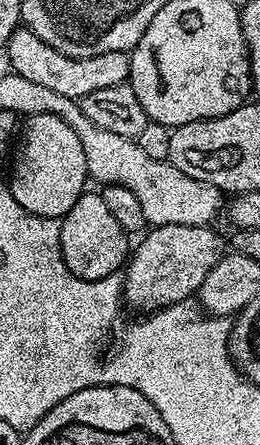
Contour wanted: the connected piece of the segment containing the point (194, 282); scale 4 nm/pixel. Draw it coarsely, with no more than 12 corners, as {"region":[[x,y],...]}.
{"region":[[157,225],[130,254],[124,302],[194,298],[225,256],[211,225]]}

